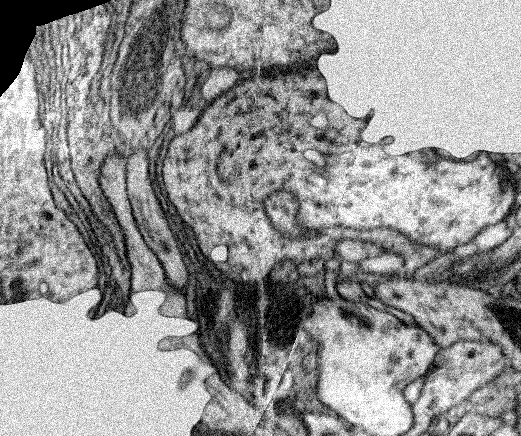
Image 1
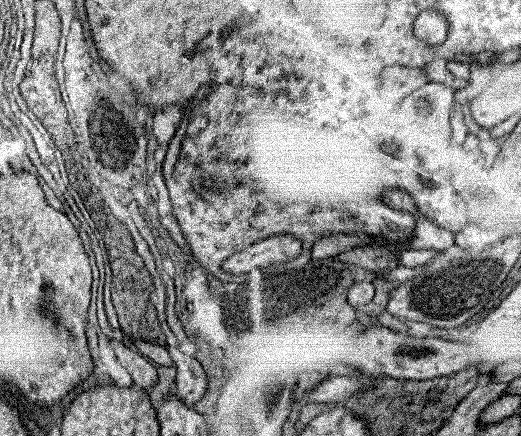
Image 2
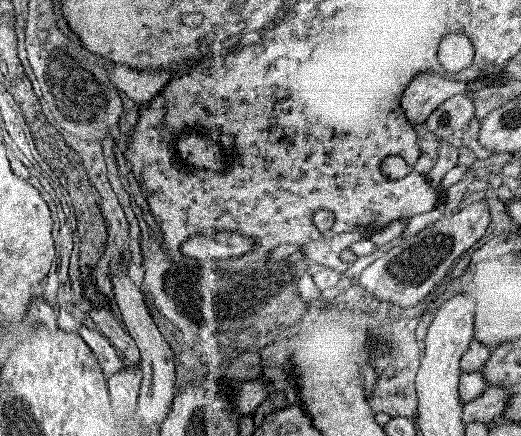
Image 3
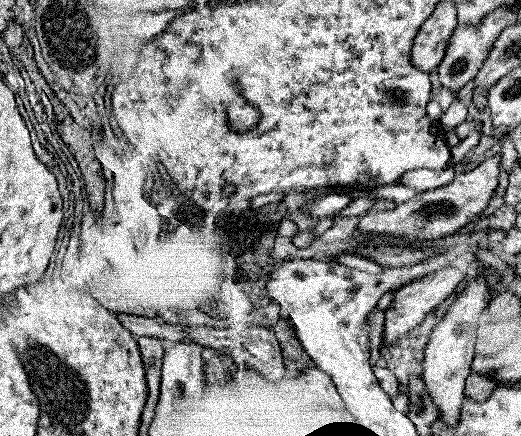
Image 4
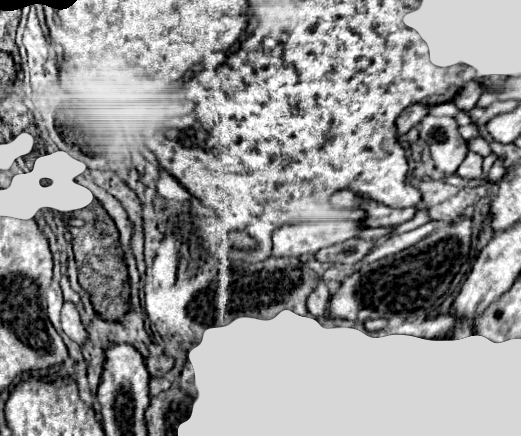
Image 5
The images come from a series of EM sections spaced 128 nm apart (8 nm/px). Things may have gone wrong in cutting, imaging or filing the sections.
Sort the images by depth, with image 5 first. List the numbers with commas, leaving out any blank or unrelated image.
5, 2, 3, 4, 1

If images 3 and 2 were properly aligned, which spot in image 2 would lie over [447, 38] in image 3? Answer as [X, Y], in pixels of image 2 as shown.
[423, 15]

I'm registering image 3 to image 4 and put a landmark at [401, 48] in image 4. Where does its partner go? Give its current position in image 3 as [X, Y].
[392, 98]

